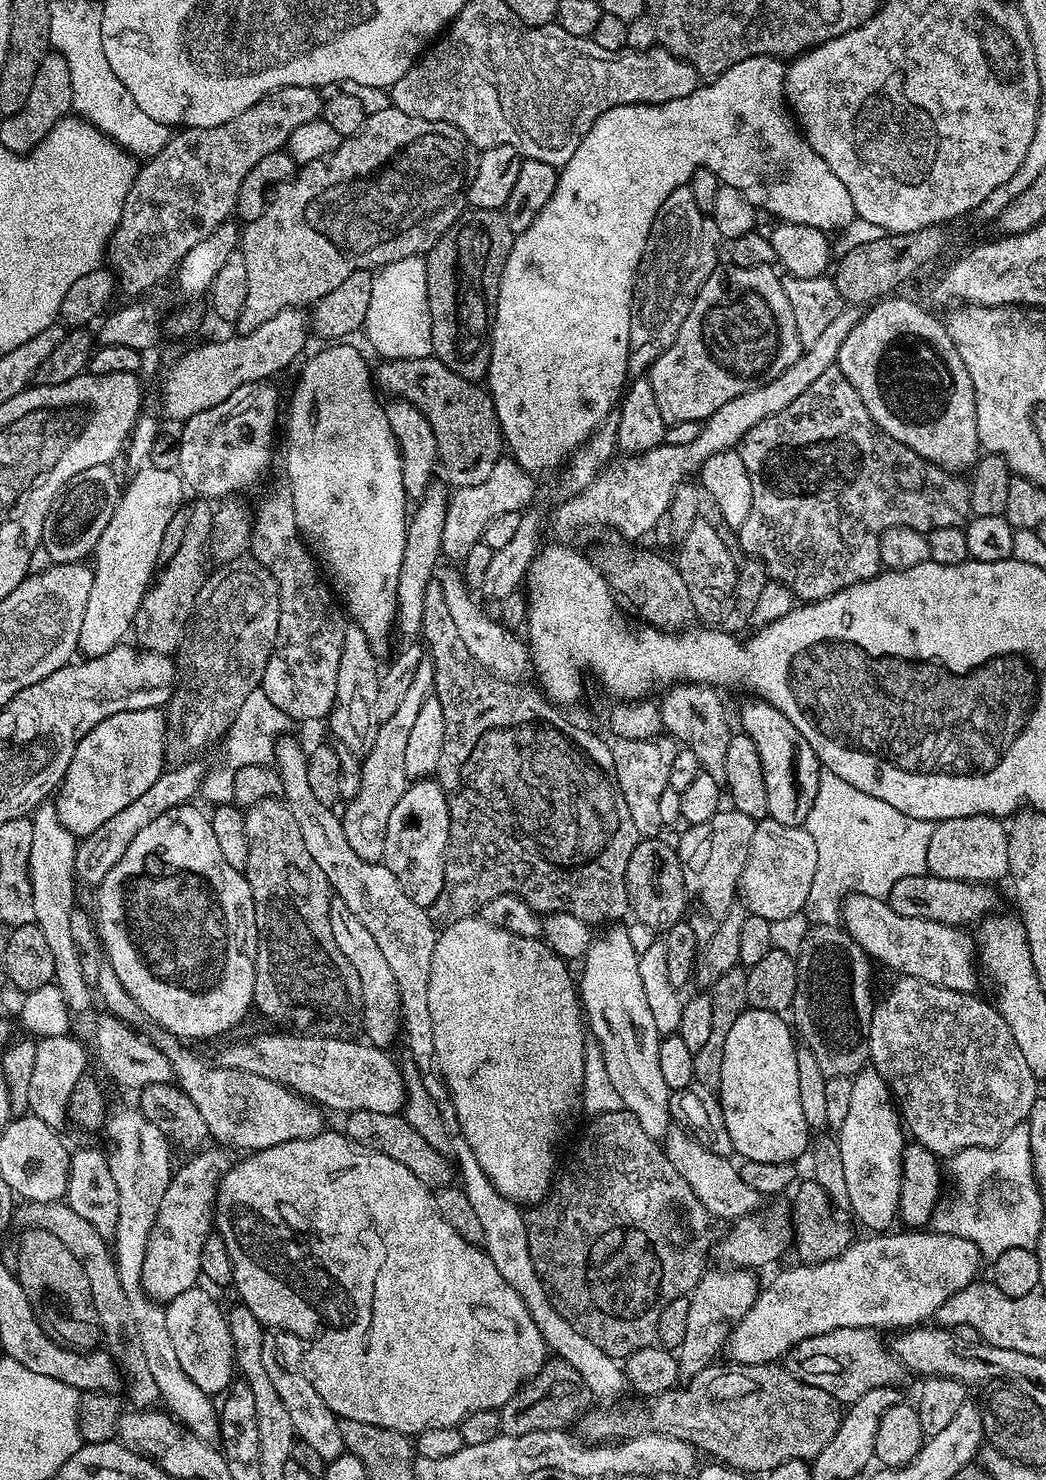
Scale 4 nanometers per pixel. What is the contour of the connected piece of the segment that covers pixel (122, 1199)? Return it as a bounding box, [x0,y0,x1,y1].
[107,1106,220,1441]

